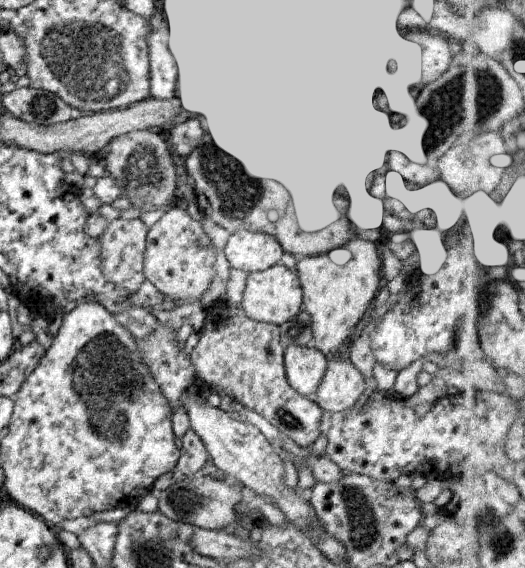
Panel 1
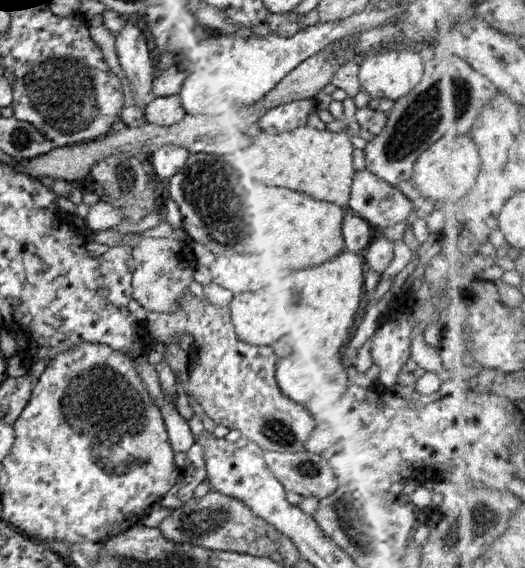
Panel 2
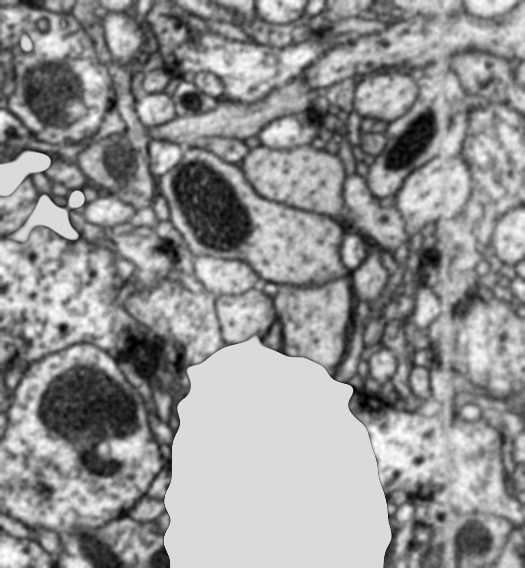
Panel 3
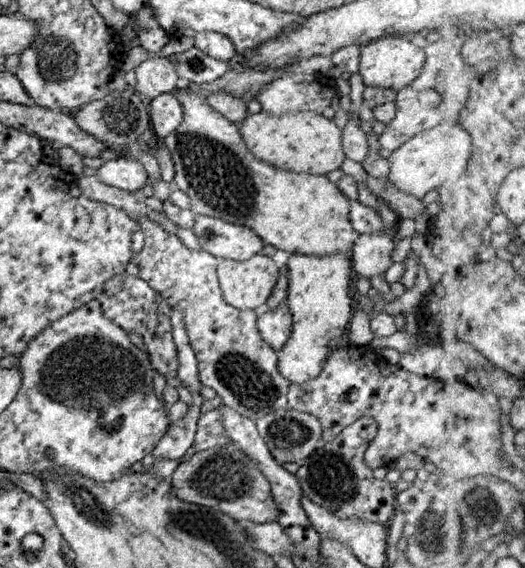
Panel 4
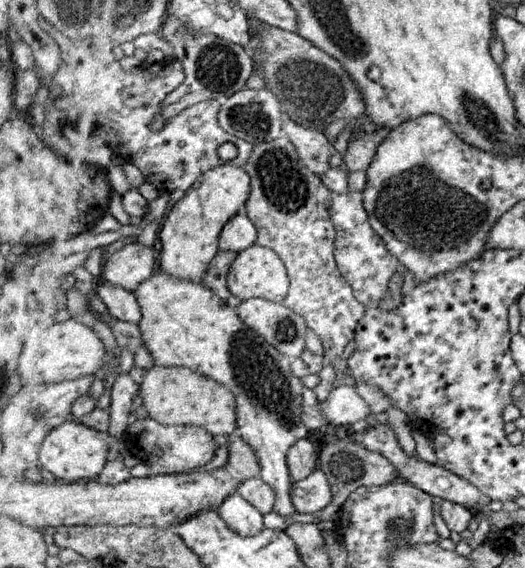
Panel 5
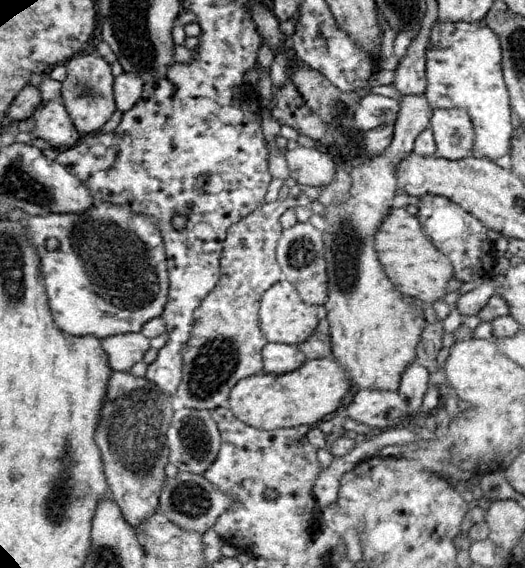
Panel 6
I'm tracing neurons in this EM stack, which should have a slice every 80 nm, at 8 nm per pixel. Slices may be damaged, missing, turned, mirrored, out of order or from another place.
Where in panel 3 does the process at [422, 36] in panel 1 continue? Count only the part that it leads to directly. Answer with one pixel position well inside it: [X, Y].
[385, 97]

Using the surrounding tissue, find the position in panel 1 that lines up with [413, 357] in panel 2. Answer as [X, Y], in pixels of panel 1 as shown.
[425, 353]

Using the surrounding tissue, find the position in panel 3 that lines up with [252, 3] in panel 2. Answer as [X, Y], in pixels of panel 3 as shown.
[251, 16]

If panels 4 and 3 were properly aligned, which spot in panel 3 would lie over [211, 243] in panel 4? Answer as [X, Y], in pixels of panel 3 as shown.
[208, 279]

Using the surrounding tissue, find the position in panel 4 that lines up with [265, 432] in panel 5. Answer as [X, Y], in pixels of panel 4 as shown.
[207, 128]

